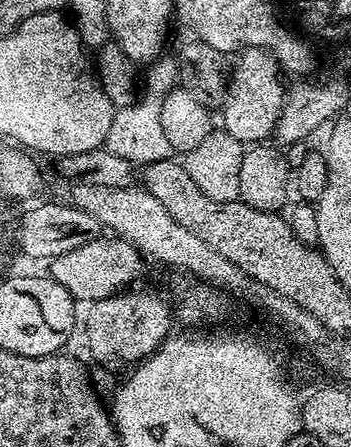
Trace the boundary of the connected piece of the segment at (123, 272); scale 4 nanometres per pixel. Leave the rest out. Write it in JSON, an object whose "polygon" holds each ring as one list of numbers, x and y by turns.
{"polygon":[[97,237,93,241,81,245,81,249,72,249,70,253,52,259,49,263,50,278,65,285,65,289,69,289,73,298,82,302,84,299,84,304,87,305,124,290,125,285,134,284,131,282,143,275,145,259,134,245,118,237,103,238]]}

